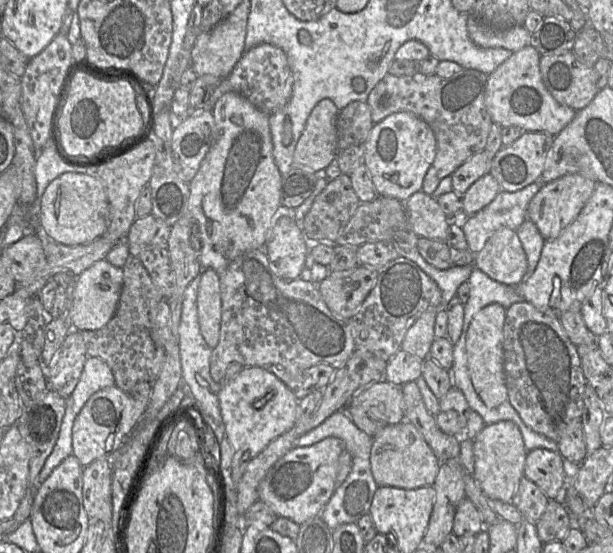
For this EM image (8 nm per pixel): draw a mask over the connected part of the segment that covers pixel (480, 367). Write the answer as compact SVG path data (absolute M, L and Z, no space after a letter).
M491 303L480 309L471 320L467 332L466 352L468 369L473 386L489 408L496 408L508 400L504 371L504 324L507 309L499 303Z

